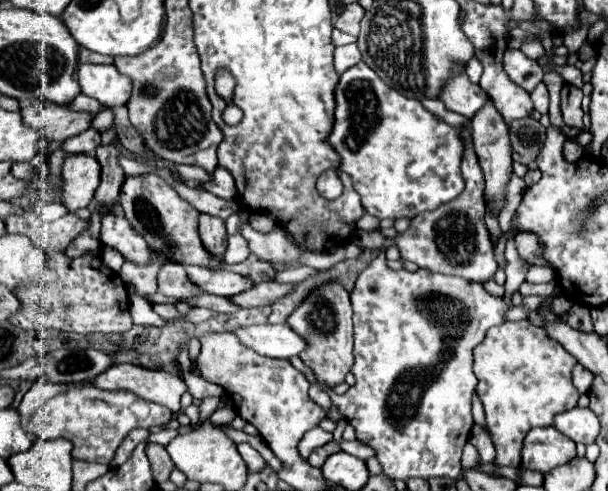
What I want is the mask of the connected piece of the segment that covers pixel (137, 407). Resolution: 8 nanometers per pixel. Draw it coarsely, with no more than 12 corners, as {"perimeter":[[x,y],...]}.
{"perimeter":[[81,384],[21,425],[109,464],[133,428],[169,422],[131,390]]}

